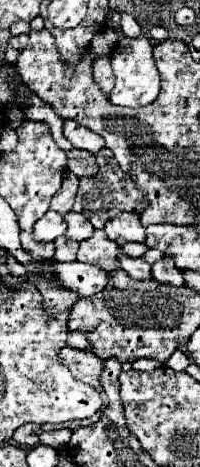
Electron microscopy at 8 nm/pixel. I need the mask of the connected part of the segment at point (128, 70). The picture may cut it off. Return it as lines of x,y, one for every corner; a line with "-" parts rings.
139,35
137,39
123,39
113,53
111,53
111,69
115,75
115,87
109,93
109,99
113,105
119,107
143,107
155,101
159,95
159,71
153,61
153,45
145,35

